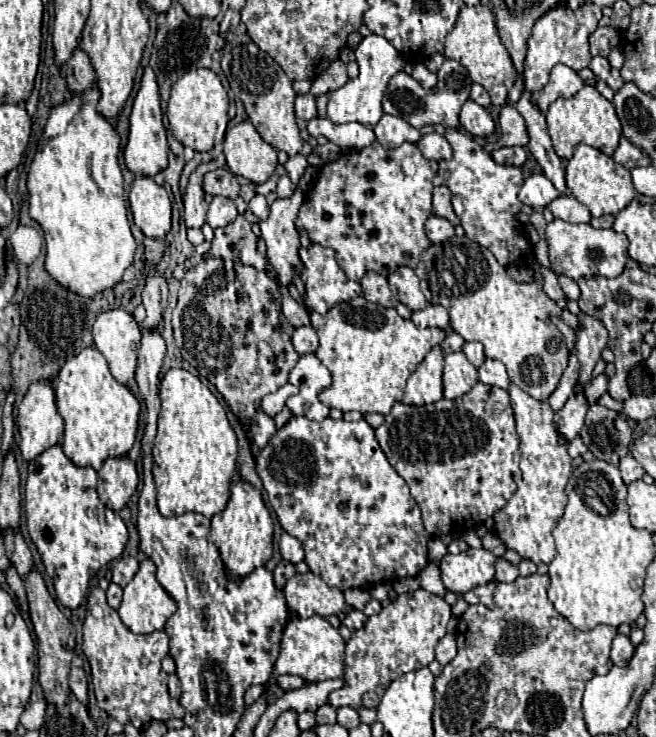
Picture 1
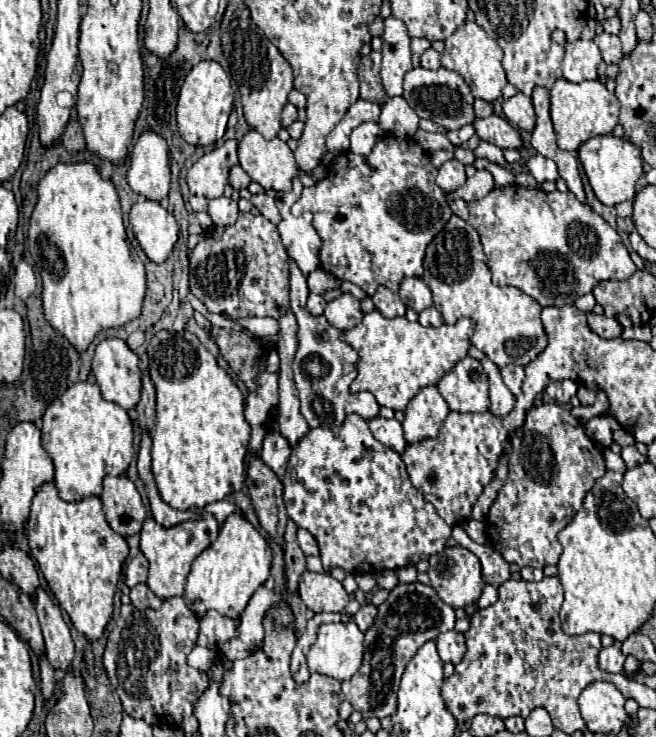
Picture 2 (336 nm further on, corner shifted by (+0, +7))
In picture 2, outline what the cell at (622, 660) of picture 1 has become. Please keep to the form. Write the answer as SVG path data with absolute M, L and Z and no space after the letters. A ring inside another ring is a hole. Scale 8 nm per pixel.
M606 647L600 651L600 669L608 671L608 673L622 673L622 665L624 665L624 653L618 647Z

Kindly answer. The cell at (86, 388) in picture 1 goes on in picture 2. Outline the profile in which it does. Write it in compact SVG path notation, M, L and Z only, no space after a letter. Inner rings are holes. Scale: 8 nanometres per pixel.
M88 381L84 383L74 383L68 387L62 397L58 397L44 413L42 417L42 447L46 449L48 457L54 463L54 485L58 489L60 499L72 503L72 501L82 501L92 495L102 493L102 479L106 475L124 475L132 457L134 457L134 447L132 447L132 423L128 413L110 401L104 401L100 395L98 385L90 385Z

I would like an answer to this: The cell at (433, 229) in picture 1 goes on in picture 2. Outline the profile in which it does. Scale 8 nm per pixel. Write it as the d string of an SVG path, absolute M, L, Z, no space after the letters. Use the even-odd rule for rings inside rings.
M478 169L474 177L470 177L460 189L456 189L454 193L448 195L448 199L458 199L462 197L464 201L476 201L476 199L482 199L486 197L490 191L494 189L494 179L492 179L492 173L486 171L486 169Z

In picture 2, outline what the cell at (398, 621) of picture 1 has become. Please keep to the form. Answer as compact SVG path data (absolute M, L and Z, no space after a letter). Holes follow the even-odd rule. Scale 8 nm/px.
M410 583L410 585L396 585L388 599L378 607L378 617L374 625L366 631L364 639L364 663L360 671L348 679L342 681L342 693L352 703L356 711L362 713L364 719L368 717L390 717L396 713L396 693L400 685L400 677L404 673L404 667L414 657L420 645L424 645L430 639L436 639L440 633L446 633L454 629L454 609L446 605L432 587L422 583Z

